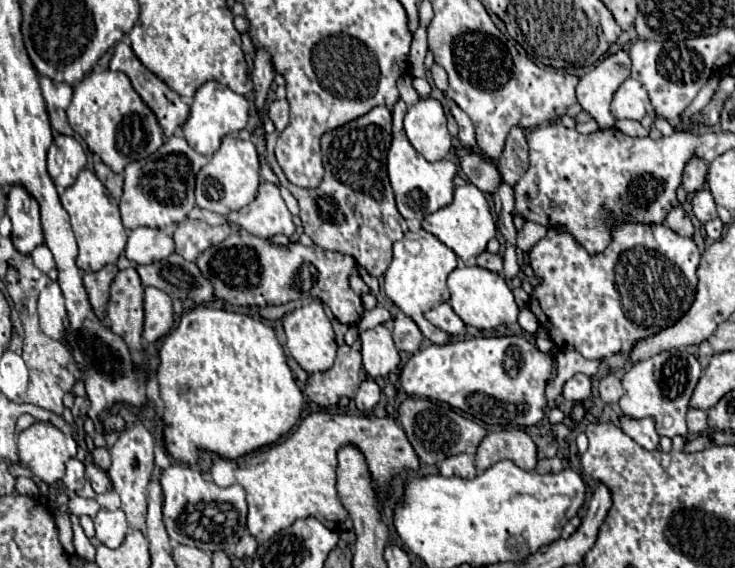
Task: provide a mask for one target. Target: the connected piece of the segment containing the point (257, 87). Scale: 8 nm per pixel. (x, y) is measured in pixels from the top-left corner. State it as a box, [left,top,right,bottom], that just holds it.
[250,49,274,117]

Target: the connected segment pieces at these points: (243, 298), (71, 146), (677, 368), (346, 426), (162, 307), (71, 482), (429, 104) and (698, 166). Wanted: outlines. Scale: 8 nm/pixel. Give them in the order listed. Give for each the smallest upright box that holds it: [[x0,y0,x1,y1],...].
[[196,233,364,323],[48,135,86,187],[618,349,700,437],[210,413,418,543],[142,287,174,343],[64,457,86,493],[404,97,452,161],[682,157,706,193]]

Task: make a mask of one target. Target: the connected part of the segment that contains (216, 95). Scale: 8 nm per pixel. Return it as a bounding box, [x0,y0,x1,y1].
[182,81,248,157]

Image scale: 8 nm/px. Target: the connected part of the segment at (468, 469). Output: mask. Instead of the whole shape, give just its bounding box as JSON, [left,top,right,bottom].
[440,455,476,479]

